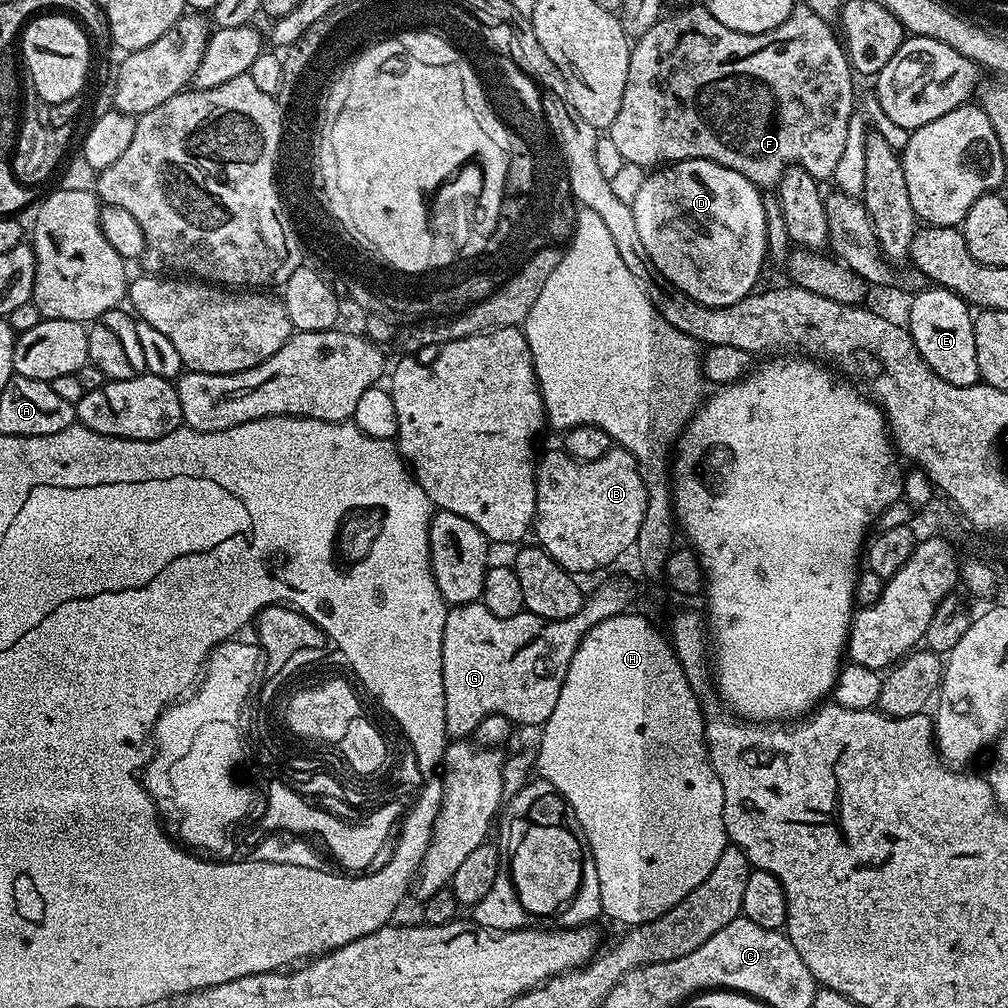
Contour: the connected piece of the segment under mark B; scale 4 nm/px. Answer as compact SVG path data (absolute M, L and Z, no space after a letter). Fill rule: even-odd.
M616 446L597 460L576 460L563 450L539 457L536 470L535 543L550 553L566 571L573 574L596 572L612 564L624 551L631 549L638 538L648 505L648 488L636 459L625 448Z

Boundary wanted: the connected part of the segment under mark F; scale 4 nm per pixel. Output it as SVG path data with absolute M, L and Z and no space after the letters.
M797 3L792 9L790 18L769 32L762 34L742 34L738 30L730 30L730 26L722 26L710 10L702 6L684 8L673 16L661 15L646 34L635 37L631 45L632 53L626 70L626 90L622 90L622 106L618 106L618 115L606 130L606 135L614 142L614 147L622 154L625 164L633 164L645 170L657 166L667 166L677 160L709 160L718 162L718 166L726 166L730 170L738 170L752 184L761 190L775 189L779 185L782 174L790 167L799 166L807 170L817 182L831 181L844 152L850 148L848 127L852 124L852 107L857 107L856 88L852 85L854 71L845 52L841 37L832 33L833 25L823 20L810 7Z

